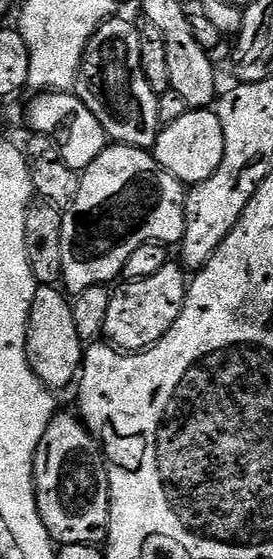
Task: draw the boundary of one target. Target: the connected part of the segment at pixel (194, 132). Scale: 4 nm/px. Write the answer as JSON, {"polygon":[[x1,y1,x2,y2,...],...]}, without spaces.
{"polygon":[[188,109,176,122,164,125,151,150,155,161,185,186,207,181,217,172,224,158,225,134,214,109]]}

